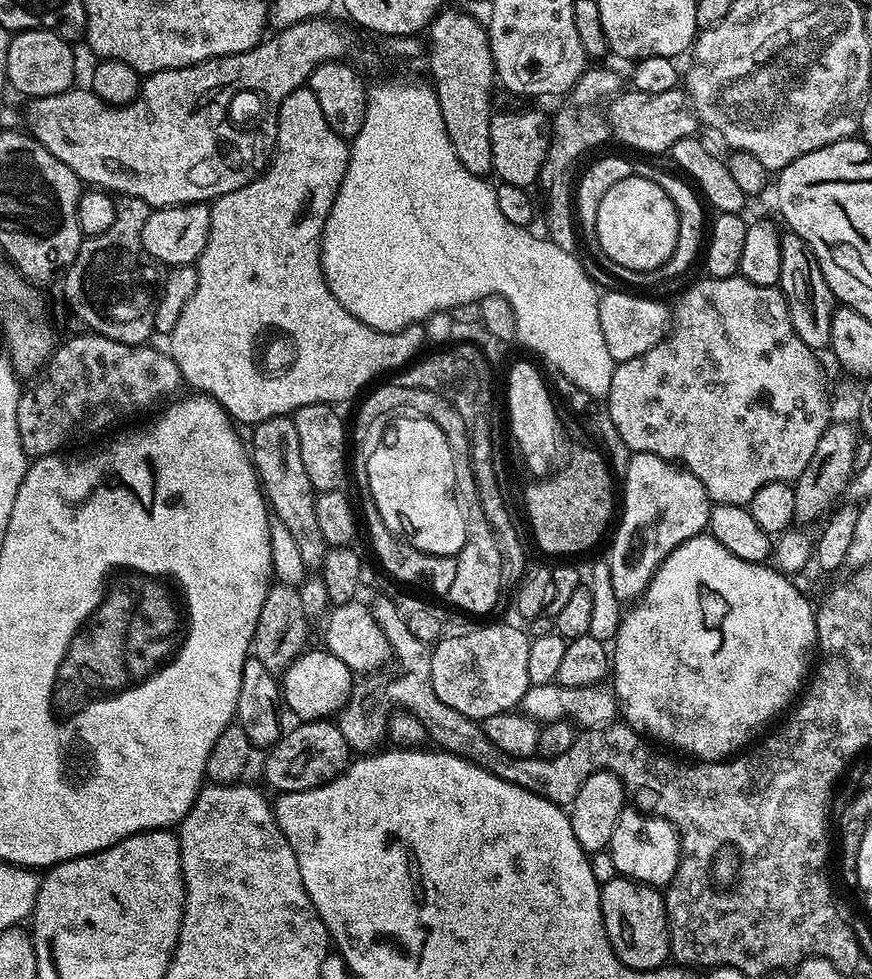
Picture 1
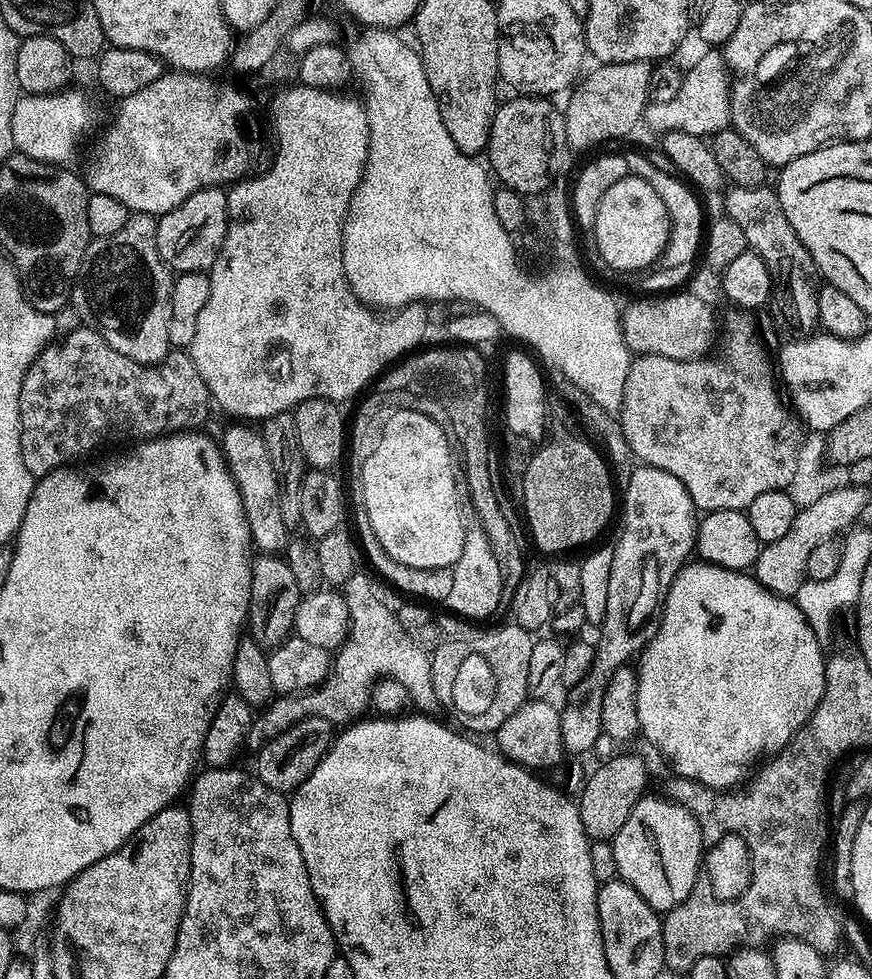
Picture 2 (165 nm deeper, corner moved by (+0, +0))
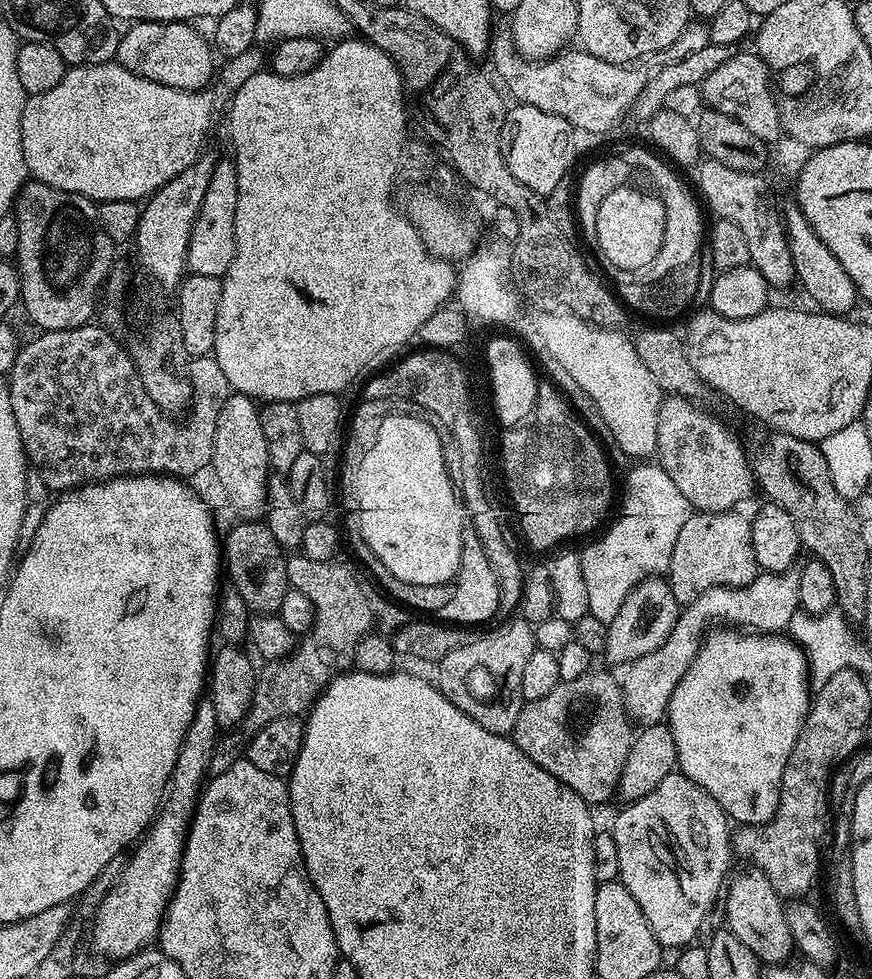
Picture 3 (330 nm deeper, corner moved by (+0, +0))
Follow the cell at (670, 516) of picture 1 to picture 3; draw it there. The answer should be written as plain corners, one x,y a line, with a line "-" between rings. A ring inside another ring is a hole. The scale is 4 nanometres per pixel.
649,578
637,586
632,593
622,602
622,610
608,623
606,646
603,655
608,656
612,664
627,666
632,661
650,654
650,650
658,650
666,638
670,638
670,630
674,630
676,617
682,611
677,604
674,594
670,590
667,579

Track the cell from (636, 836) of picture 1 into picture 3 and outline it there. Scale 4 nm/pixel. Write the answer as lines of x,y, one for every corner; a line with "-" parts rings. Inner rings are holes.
678,770
662,778
646,798
623,807
610,825
618,846
619,881
642,906
661,949
679,950
699,937
708,911
721,899
728,863
734,860
734,832
728,829
728,815
702,786

